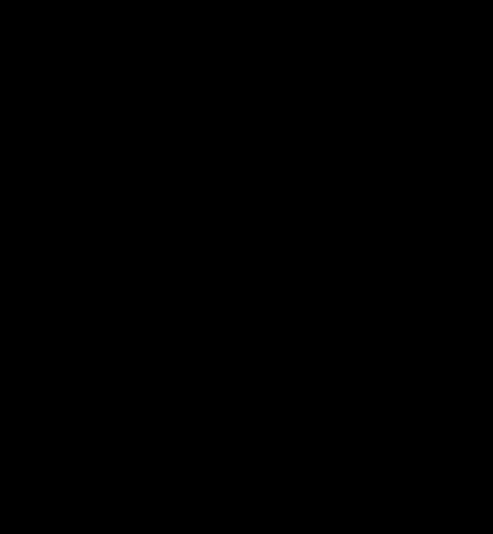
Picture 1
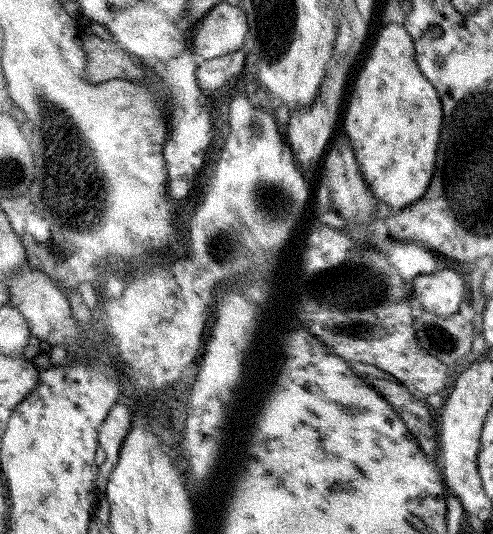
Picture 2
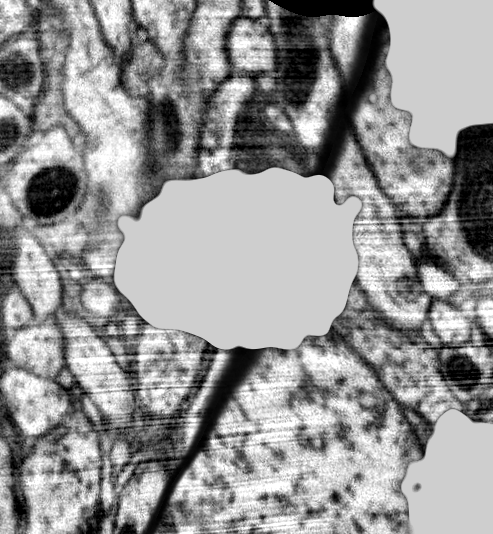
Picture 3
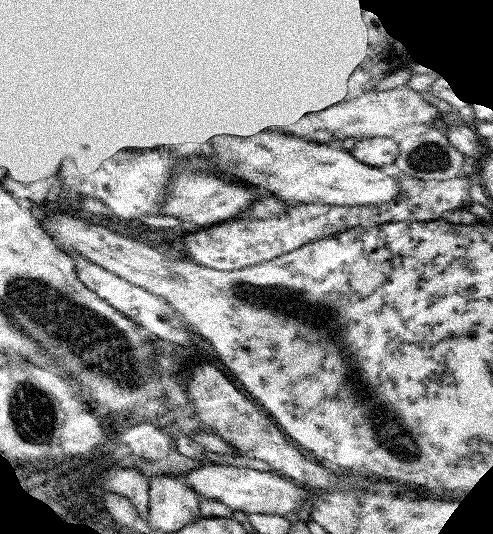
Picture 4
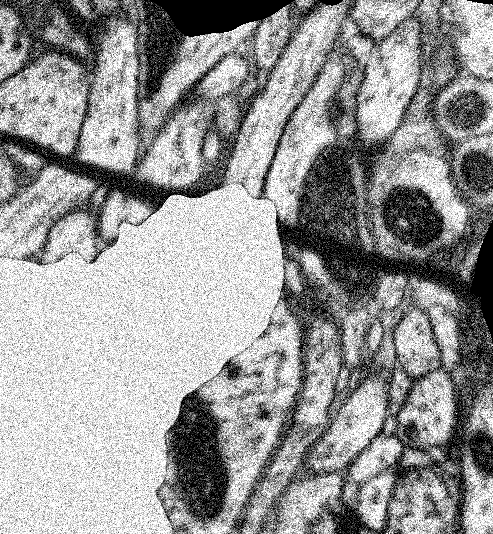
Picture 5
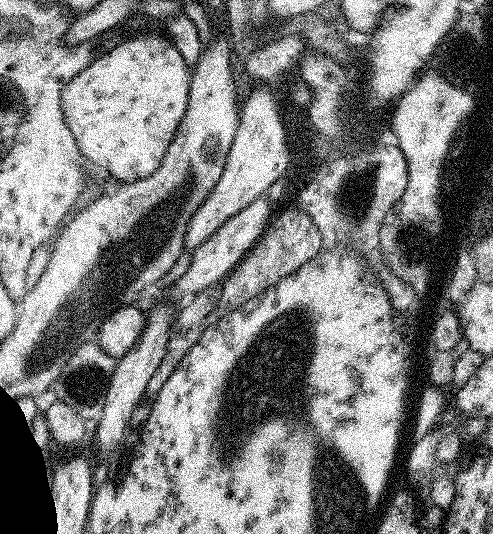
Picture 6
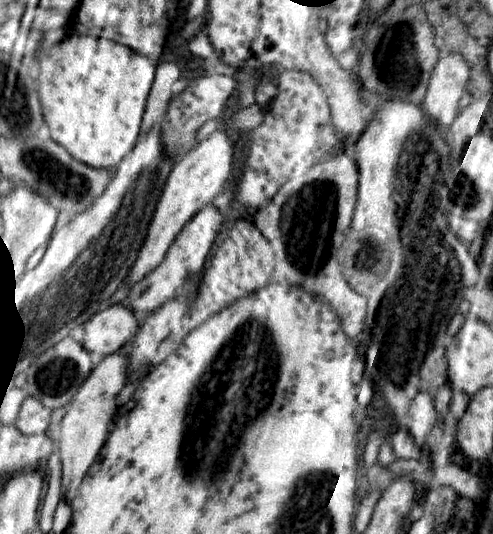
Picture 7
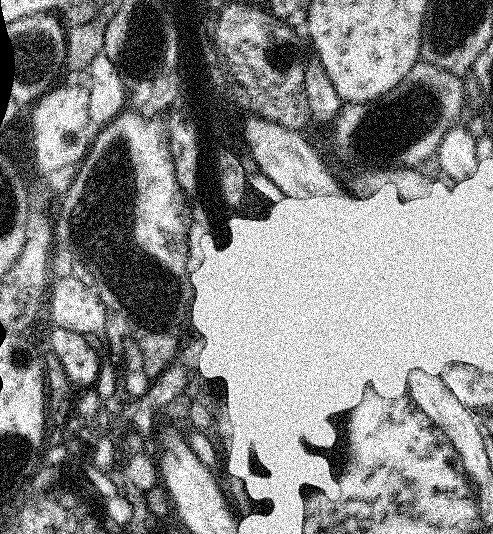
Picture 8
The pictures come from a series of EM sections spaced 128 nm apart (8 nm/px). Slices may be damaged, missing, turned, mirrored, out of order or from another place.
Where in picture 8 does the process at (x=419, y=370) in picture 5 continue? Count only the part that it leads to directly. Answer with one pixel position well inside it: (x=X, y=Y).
(x=76, y=308)

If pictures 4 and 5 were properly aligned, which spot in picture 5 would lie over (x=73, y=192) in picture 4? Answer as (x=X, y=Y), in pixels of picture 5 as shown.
(x=228, y=119)

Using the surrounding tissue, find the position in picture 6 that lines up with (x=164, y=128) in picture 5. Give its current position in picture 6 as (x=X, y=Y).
(x=259, y=86)

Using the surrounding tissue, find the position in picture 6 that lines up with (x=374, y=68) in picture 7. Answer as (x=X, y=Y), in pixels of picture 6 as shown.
(x=427, y=69)

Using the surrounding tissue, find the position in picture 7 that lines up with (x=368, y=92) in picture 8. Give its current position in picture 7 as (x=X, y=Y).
(x=101, y=157)

